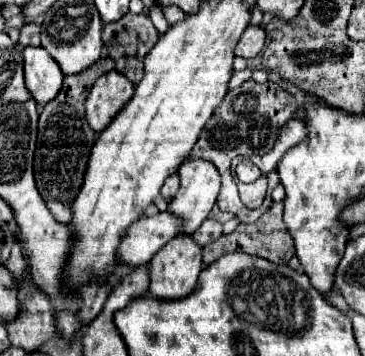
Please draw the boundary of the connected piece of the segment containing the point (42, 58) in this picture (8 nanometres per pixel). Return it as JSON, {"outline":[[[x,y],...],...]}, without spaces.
{"outline":[[[27,46],[23,50],[25,58],[25,86],[35,98],[37,104],[45,106],[47,102],[55,100],[59,88],[63,88],[63,72],[51,56],[47,56],[45,48]]]}

